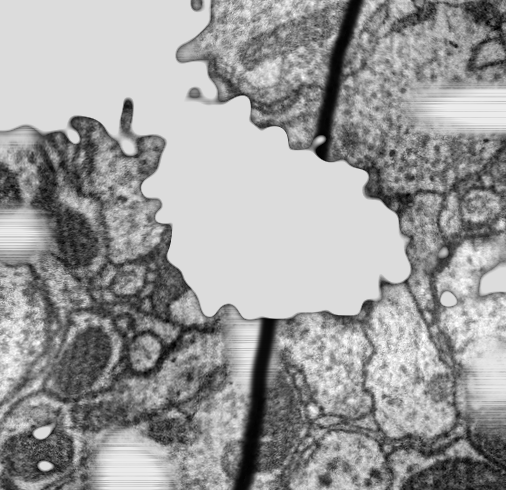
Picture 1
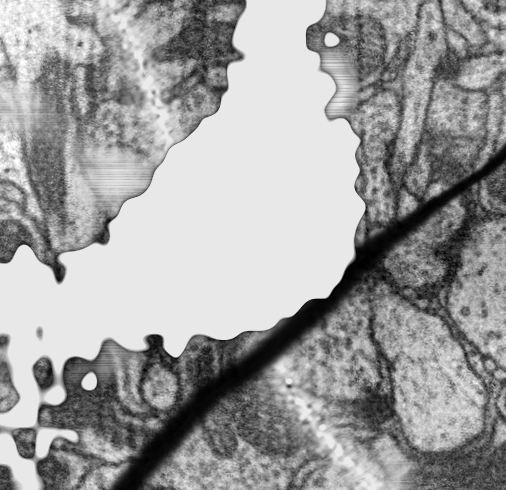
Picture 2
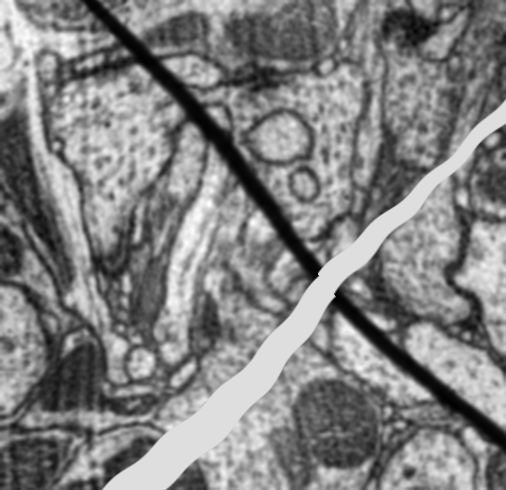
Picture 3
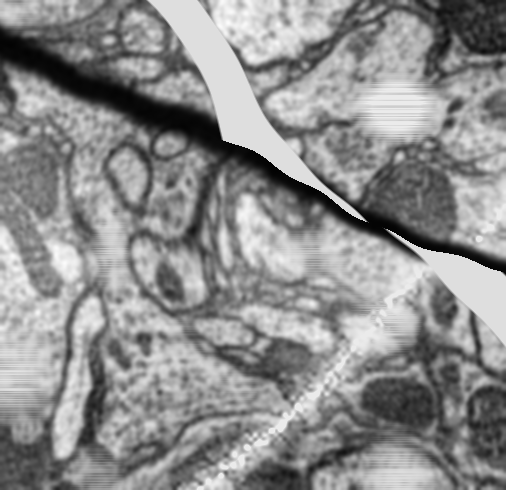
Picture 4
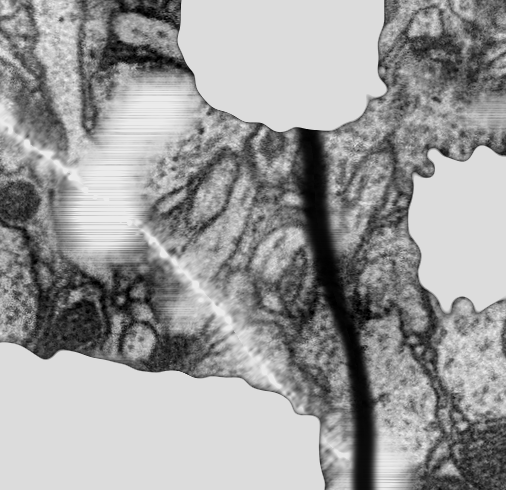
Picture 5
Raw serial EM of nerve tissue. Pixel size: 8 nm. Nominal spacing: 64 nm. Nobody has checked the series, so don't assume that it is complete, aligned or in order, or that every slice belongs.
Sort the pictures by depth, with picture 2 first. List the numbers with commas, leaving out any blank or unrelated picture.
2, 3, 5, 4, 1

